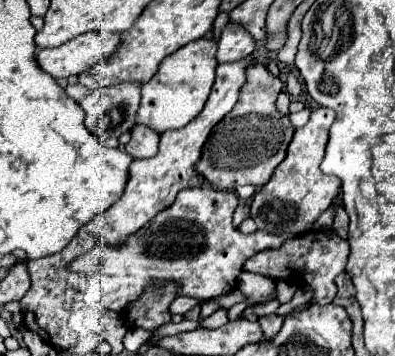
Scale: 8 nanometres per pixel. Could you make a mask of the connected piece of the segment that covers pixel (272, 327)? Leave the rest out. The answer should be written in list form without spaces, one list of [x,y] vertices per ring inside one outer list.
[[[267,315],[267,317],[261,317],[261,319],[259,319],[259,323],[261,323],[261,327],[263,327],[265,337],[273,339],[273,337],[279,333],[281,325],[283,325],[283,317],[277,317],[277,315]]]

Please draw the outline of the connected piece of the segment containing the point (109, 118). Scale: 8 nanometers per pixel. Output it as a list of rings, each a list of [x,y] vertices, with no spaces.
[[[121,83],[101,91],[91,91],[81,101],[87,129],[99,141],[107,141],[131,131],[135,125],[135,113],[139,109],[139,93],[141,85],[135,83]]]

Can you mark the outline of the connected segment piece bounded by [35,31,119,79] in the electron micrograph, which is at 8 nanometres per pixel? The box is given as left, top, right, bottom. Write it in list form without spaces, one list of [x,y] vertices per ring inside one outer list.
[[[83,33],[55,49],[41,49],[37,65],[49,73],[53,79],[67,79],[71,75],[79,75],[99,63],[99,59],[107,59],[119,47],[119,33]]]

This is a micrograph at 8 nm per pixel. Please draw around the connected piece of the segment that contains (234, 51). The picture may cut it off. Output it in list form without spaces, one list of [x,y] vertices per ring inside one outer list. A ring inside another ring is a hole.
[[[235,23],[227,25],[217,41],[217,63],[229,63],[229,61],[241,61],[255,49],[255,41],[247,31]]]

